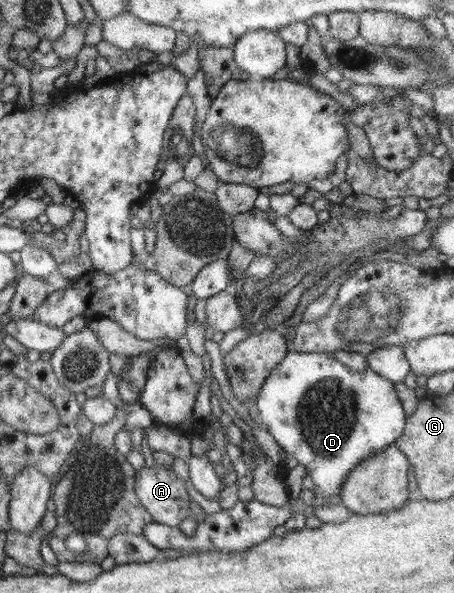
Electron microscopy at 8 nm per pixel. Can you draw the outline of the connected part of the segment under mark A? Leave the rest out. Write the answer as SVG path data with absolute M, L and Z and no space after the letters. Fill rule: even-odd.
M145 466L140 471L135 471L134 490L140 504L148 510L153 521L170 527L178 527L183 519L188 517L188 509L192 501L186 491L185 481L178 478L170 468L162 466Z

